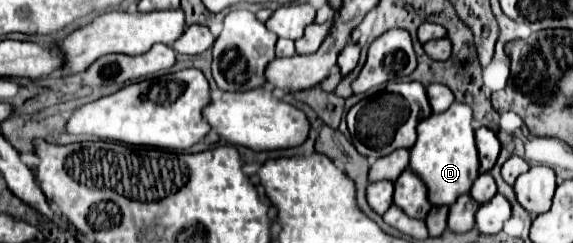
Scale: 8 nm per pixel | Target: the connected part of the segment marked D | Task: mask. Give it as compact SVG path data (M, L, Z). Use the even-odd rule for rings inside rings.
M455 101L447 111L433 113L417 125L417 143L411 149L409 169L413 169L429 189L433 205L453 205L459 195L469 193L473 179L479 175L479 155L475 149L473 109Z

